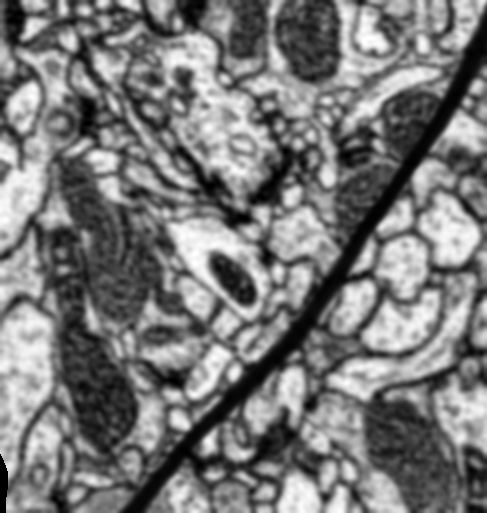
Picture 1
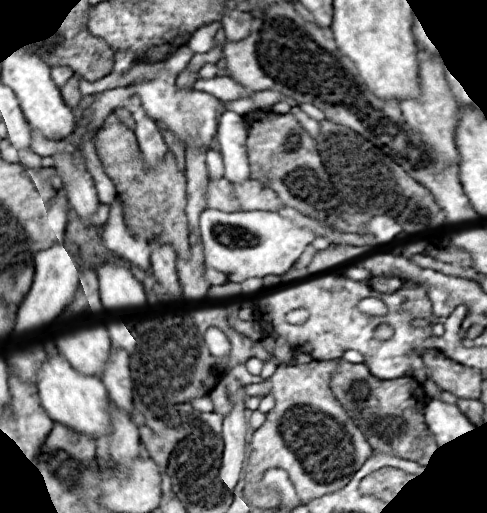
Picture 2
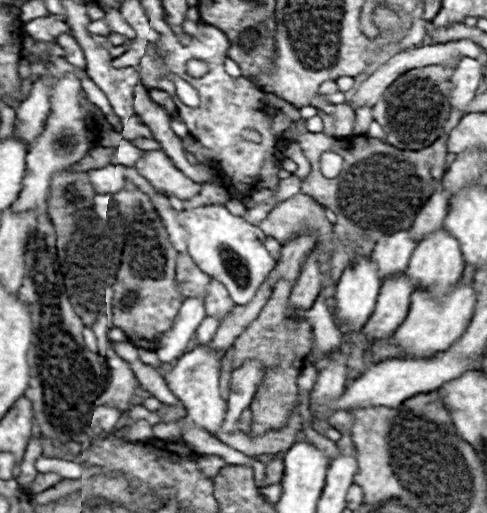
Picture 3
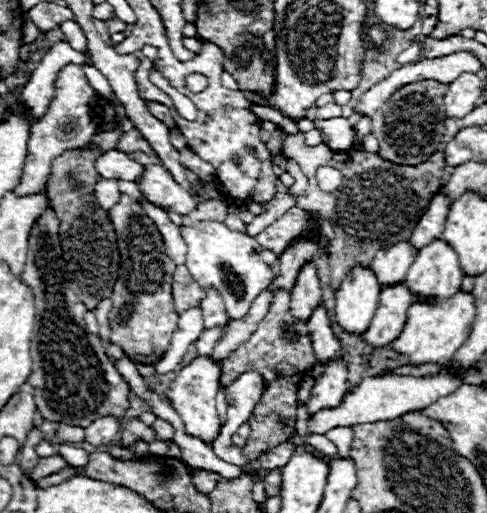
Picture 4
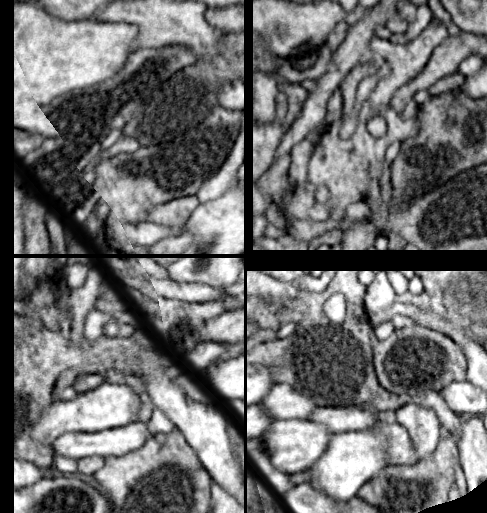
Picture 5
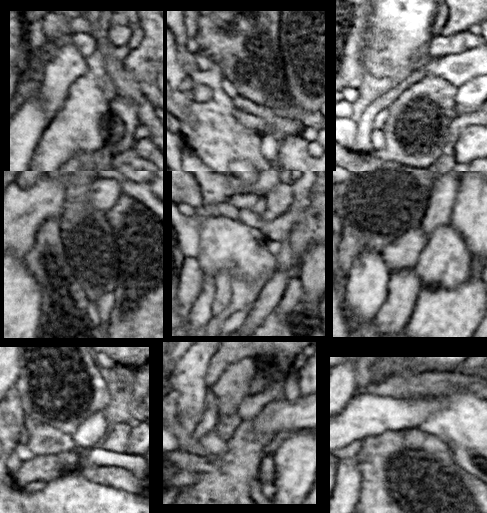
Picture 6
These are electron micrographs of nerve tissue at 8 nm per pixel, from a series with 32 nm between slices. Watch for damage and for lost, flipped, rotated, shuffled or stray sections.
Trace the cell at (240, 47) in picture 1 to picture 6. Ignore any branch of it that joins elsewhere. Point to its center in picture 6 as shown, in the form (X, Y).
(240, 28)

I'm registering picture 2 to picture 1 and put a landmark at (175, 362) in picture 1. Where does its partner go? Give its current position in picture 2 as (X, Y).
(262, 132)

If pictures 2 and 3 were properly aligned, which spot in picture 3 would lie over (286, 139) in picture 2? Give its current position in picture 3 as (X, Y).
(133, 306)

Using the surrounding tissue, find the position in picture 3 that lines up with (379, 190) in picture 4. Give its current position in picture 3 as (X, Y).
(381, 176)

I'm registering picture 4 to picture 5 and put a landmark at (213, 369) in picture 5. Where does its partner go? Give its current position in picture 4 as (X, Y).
(338, 318)

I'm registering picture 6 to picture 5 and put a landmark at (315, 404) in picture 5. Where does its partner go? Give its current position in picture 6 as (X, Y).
(416, 230)

